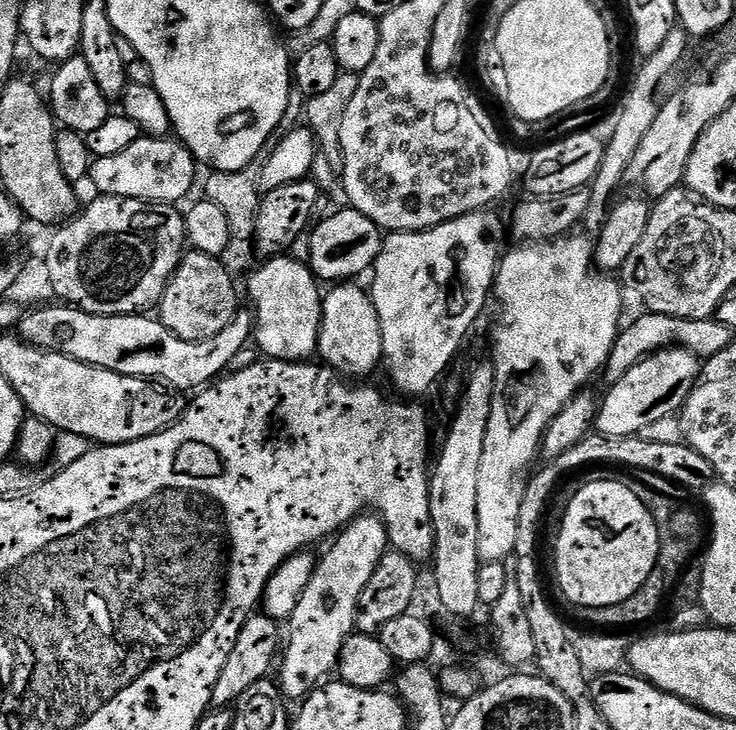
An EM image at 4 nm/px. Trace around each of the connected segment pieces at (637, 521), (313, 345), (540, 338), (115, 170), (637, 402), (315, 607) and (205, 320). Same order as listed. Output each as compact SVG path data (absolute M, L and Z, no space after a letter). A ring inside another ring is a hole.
M592 480L573 494L564 512L560 533L556 536L556 580L560 583L561 594L576 604L577 609L614 606L626 602L626 598L650 578L650 570L654 570L659 553L658 526L647 503L631 487L627 488L616 480Z
M281 254L263 261L261 268L252 272L248 280L248 296L254 309L254 344L265 357L274 360L304 362L317 351L320 343L320 319L322 318L322 288L311 267L303 259L291 260L291 255Z
M569 234L559 236L557 240L542 240L537 244L531 242L521 243L513 252L505 251L496 269L496 282L494 285L495 299L504 300L500 304L500 317L496 320L496 381L494 382L494 406L490 406L490 426L486 426L486 446L482 446L482 466L478 469L478 554L481 561L490 560L507 561L516 551L518 542L518 510L522 506L522 477L529 471L528 467L539 457L542 452L544 435L554 418L567 404L571 402L585 387L584 384L596 371L603 369L610 358L610 350L614 346L616 337L622 327L620 315L624 312L624 296L620 293L622 284L619 279L599 271L594 263L596 246L593 237L576 236Z
M144 136L135 140L122 154L93 159L90 181L102 196L121 196L127 200L154 200L158 204L175 205L192 188L198 161L192 151L176 138Z
M679 346L663 348L653 356L647 356L638 362L638 366L626 370L626 374L611 385L605 398L603 396L598 406L595 431L602 436L635 436L646 426L677 415L700 377L701 367L701 357Z
M360 514L341 528L328 546L328 553L317 559L310 582L306 590L302 590L302 598L298 598L298 606L294 606L294 614L286 621L286 643L283 645L282 659L278 664L278 672L280 668L278 683L281 692L289 701L303 701L315 688L320 687L322 682L327 681L331 677L328 675L331 672L333 675L334 669L339 665L342 646L349 636L353 635L356 627L356 611L359 608L362 590L366 590L366 582L370 582L370 574L374 574L374 570L380 564L380 559L385 552L389 551L388 528L379 515Z
M185 251L180 264L172 275L172 281L166 286L164 297L158 305L158 319L178 338L187 340L205 340L214 338L226 326L230 326L236 317L236 284L228 273L223 259L202 254L201 252Z

